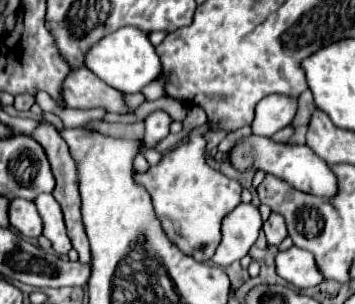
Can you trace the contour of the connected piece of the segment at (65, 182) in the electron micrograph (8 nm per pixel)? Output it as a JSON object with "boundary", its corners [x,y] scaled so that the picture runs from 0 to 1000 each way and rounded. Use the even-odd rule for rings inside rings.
{"boundary":[[[113,395],[113,408],[101,414],[101,428],[90,434],[90,454],[107,461],[141,526],[141,546],[146,546],[146,566],[152,566],[152,586],[158,586],[158,618],[152,618],[152,651],[158,664],[169,671],[175,697],[180,697],[180,730],[186,730],[186,757],[192,757],[192,776],[197,776],[197,796],[203,796],[203,816],[220,829],[225,842],[225,862],[254,862],[254,809],[248,809],[248,783],[242,783],[242,763],[237,763],[237,737],[231,737],[231,704],[225,704],[225,638],[220,638],[220,572],[214,572],[214,533],[203,526],[197,513],[197,493],[180,467],[180,454],[163,441],[163,428],[130,401],[130,395]]]}

